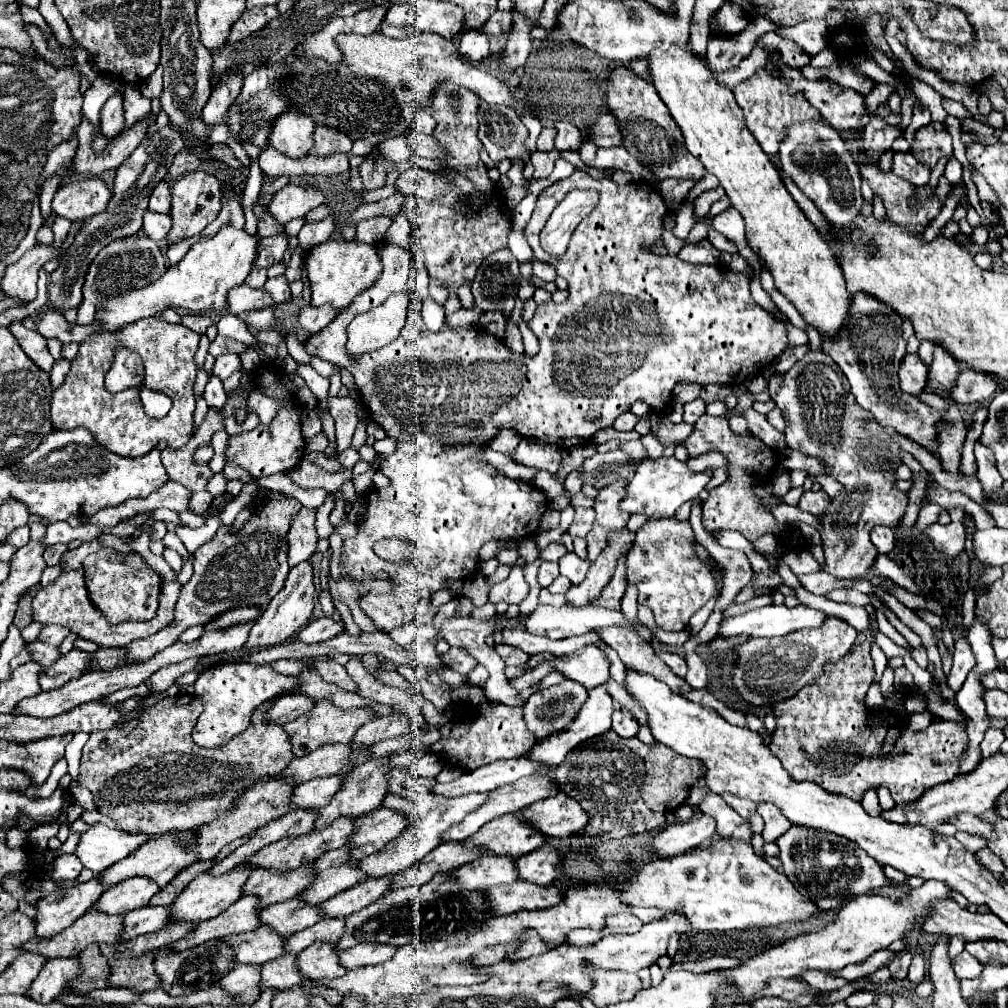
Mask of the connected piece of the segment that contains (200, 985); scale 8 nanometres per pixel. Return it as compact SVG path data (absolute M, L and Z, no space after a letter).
M223 939L217 941L209 941L203 943L199 947L181 951L181 953L169 953L165 949L159 949L155 955L155 971L161 979L161 987L163 991L167 991L171 997L187 997L199 989L209 989L217 983L217 979L221 979L221 975L225 975L229 971L231 957L233 951L229 945L221 943Z

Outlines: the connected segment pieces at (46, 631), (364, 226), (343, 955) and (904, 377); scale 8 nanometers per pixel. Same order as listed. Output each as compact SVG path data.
M45 625L43 629L41 629L41 633L39 633L39 641L43 641L43 643L49 643L49 645L61 645L63 643L63 639L69 635L69 629L67 627L53 627L53 625Z
M377 215L377 217L367 217L363 221L357 223L357 241L361 243L369 243L369 245L377 245L385 231L391 227L393 219L385 217L385 215Z
M359 943L351 949L345 949L339 953L339 963L345 969L361 967L361 965L377 965L385 959L391 959L395 953L395 947L383 945L383 943Z
M905 355L901 369L899 369L899 381L905 393L919 395L925 389L927 365L919 359L919 355Z

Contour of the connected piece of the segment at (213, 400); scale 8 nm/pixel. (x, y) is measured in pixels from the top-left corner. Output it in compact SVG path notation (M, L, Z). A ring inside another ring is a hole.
M209 377L209 383L207 383L207 387L205 387L205 401L207 401L207 405L211 407L211 409L223 409L223 405L225 405L225 401L227 401L227 393L225 393L225 389L223 389L223 383L221 383L221 379L217 379L217 377Z

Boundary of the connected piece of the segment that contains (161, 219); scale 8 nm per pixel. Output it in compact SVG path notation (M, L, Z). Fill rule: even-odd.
M145 213L145 233L149 239L153 241L167 241L169 235L169 227L171 227L171 219L161 215L161 213Z

